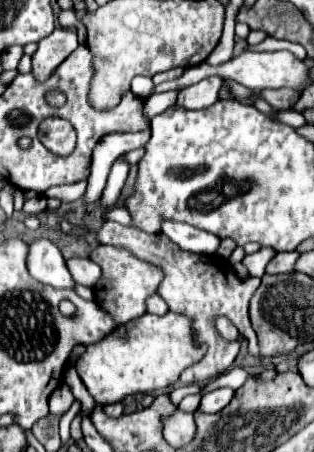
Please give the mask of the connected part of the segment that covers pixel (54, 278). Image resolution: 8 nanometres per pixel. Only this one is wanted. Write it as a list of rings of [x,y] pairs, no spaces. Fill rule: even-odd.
[[[34,240],[28,244],[28,272],[42,284],[54,288],[74,288],[74,280],[56,244],[50,240]]]

